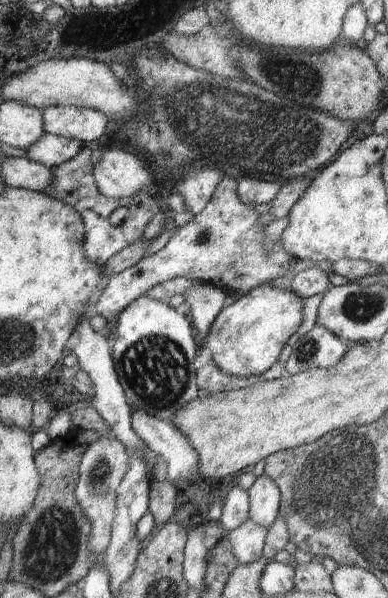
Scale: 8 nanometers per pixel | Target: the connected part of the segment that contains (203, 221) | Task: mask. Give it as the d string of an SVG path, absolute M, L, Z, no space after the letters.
M227 176L222 178L221 182L217 184L217 188L215 188L213 197L203 208L203 211L196 214L191 222L185 224L182 228L179 227L162 250L159 250L153 256L144 257L132 268L127 268L124 272L111 276L111 279L107 280L103 285L101 293L94 303L93 313L102 316L109 326L113 326L113 320L117 318L117 314L121 314L131 302L140 298L147 290L151 290L153 286L157 286L161 282L167 282L167 280L173 280L176 277L201 281L242 296L249 293L253 288L269 283L275 278L291 276L291 267L297 260L285 252L285 248L283 248L283 244L280 241L276 242L272 247L265 246L265 226L258 223L260 215L255 212L254 206L247 206L237 196L237 183L238 180L235 178L228 178Z

